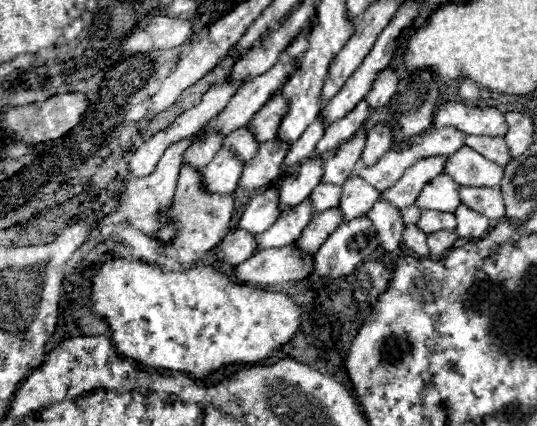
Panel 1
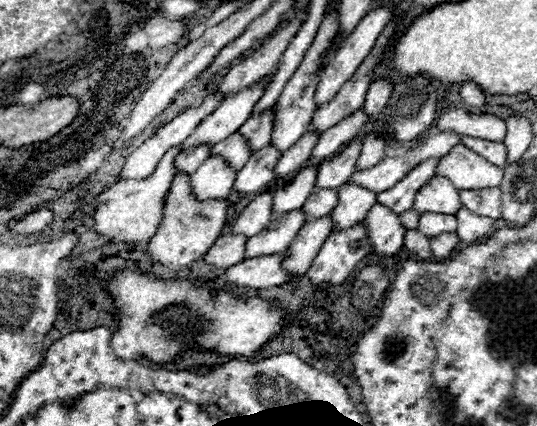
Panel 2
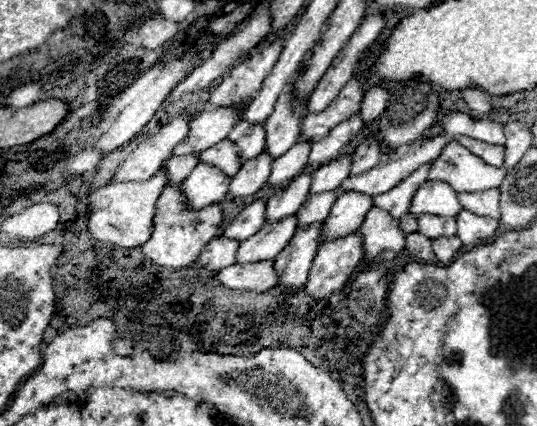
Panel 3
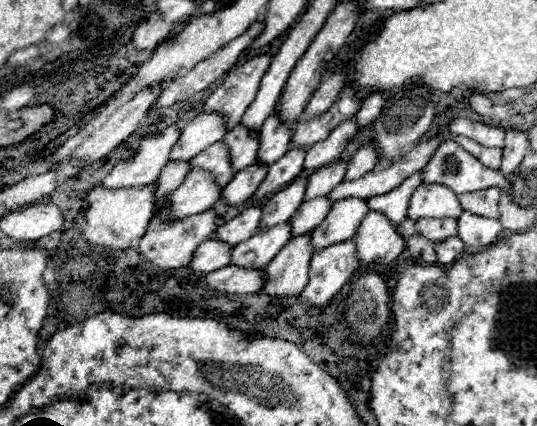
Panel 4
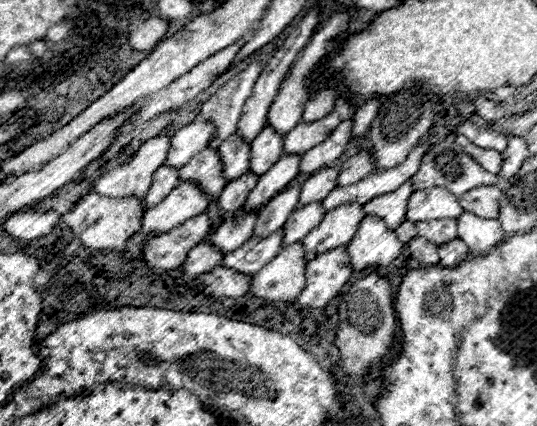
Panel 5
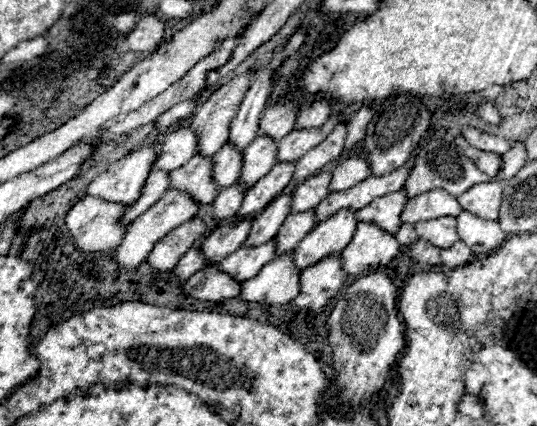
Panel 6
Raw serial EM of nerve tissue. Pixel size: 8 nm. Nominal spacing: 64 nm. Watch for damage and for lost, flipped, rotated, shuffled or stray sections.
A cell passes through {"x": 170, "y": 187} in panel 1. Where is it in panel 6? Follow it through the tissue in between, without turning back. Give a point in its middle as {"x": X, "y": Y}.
{"x": 95, "y": 226}

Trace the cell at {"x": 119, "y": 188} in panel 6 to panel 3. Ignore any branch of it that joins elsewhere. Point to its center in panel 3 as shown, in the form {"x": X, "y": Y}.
{"x": 154, "y": 152}

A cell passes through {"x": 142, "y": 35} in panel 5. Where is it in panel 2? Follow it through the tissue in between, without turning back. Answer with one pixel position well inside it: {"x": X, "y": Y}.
{"x": 163, "y": 33}

